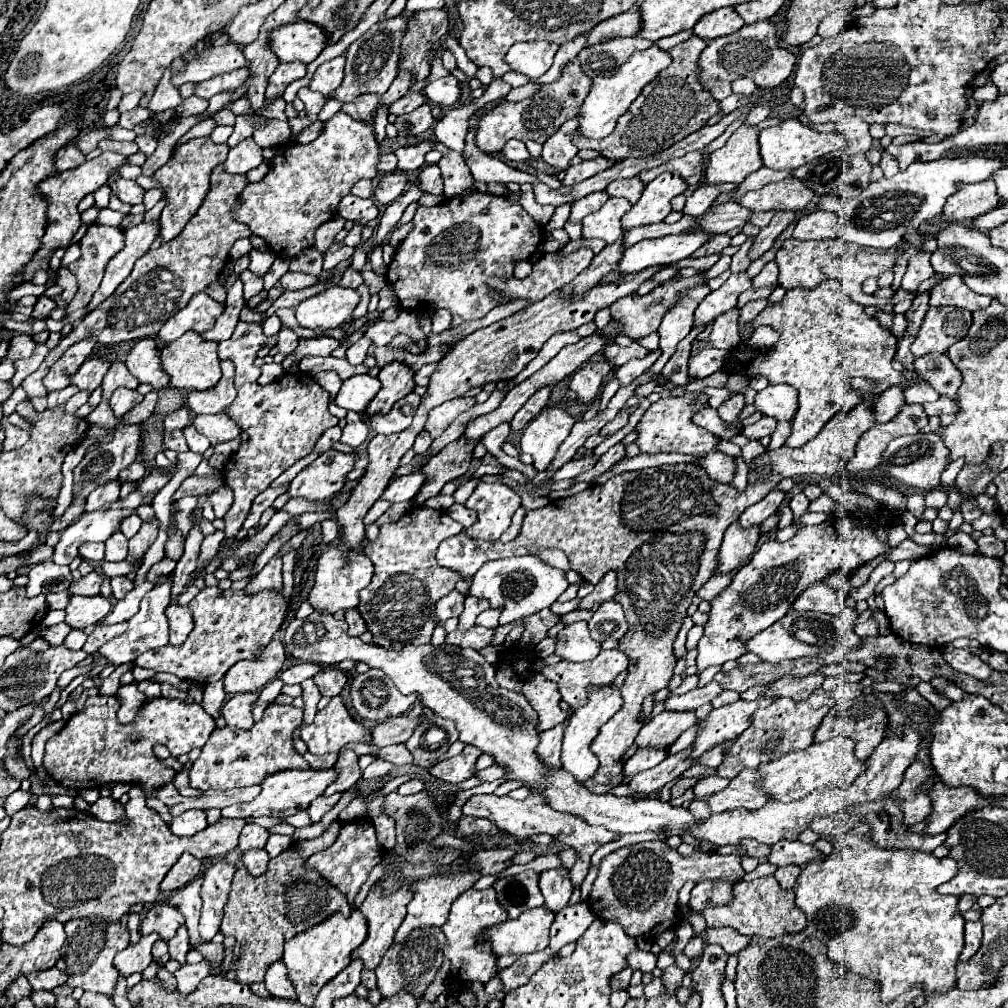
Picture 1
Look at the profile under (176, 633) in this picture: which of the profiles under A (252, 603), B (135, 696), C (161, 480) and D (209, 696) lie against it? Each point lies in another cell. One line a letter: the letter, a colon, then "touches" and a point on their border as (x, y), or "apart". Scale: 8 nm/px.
A: touches (189, 632)
B: apart
C: apart
D: apart

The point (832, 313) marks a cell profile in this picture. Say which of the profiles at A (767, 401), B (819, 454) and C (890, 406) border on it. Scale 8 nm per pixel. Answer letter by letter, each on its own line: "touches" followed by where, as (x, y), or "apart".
A: touches (794, 390)
B: touches (841, 410)
C: touches (895, 384)

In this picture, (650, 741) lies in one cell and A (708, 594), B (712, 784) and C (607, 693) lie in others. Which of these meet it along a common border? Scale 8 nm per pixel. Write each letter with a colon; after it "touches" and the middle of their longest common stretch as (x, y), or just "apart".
A: apart
B: apart
C: apart

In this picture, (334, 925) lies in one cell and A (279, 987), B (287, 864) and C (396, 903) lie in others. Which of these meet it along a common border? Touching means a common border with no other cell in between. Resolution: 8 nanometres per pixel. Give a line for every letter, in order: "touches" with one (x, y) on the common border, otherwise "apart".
A: touches (289, 979)
B: touches (311, 927)
C: touches (366, 935)

